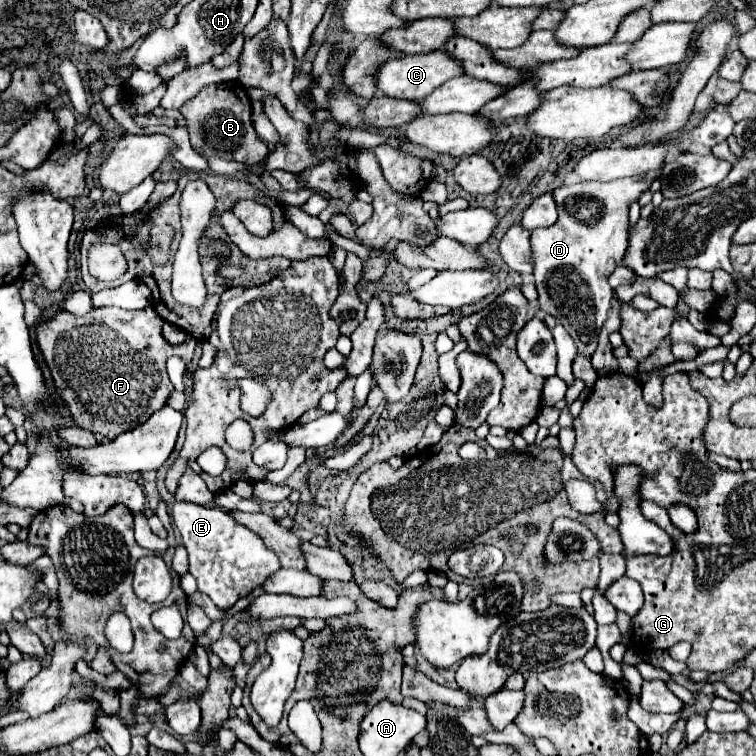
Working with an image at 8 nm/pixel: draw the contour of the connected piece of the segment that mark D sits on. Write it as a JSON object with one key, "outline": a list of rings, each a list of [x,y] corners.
{"outline":[[[647,173],[611,181],[611,183],[575,183],[573,187],[557,187],[553,191],[553,199],[559,209],[559,221],[549,229],[539,229],[531,233],[533,245],[533,261],[535,261],[535,285],[539,291],[541,311],[553,315],[573,337],[577,355],[591,357],[597,349],[597,337],[601,325],[607,319],[607,311],[611,309],[613,289],[607,283],[607,277],[613,273],[617,265],[623,263],[623,255],[627,249],[627,233],[629,233],[629,203],[639,199],[639,195],[649,189],[657,173]]]}

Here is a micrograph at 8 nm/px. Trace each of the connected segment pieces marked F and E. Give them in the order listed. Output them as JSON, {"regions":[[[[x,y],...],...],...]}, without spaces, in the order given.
{"regions":[[[[151,305],[139,311],[101,307],[83,317],[61,311],[37,323],[37,347],[51,371],[57,399],[63,401],[77,427],[117,439],[125,429],[141,425],[167,403],[173,383],[167,377],[165,363],[173,355],[189,363],[197,339],[187,337],[181,345],[169,345],[161,335],[161,323]]],[[[175,501],[171,517],[181,533],[185,549],[189,551],[189,571],[197,579],[199,591],[209,595],[221,609],[233,607],[239,599],[247,597],[257,585],[281,569],[277,555],[267,549],[255,533],[237,525],[237,521],[233,521],[233,517],[223,509]]]]}

